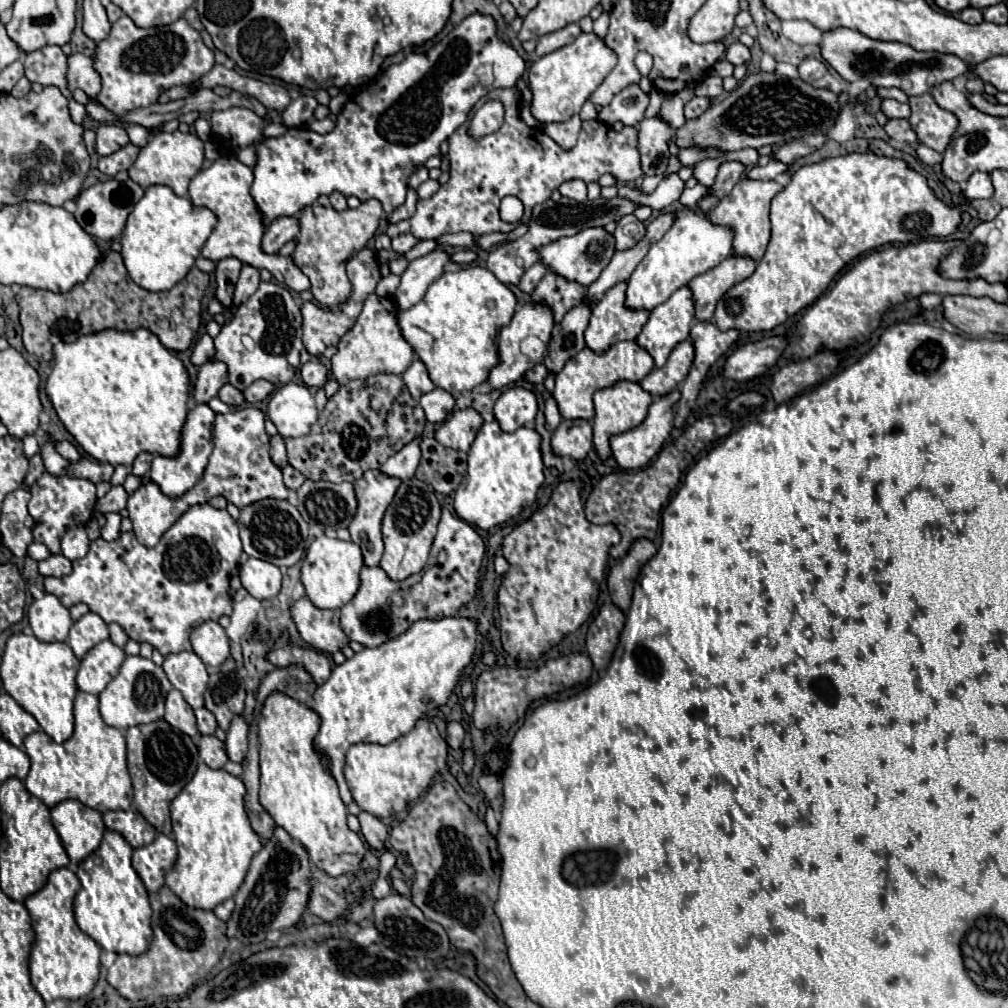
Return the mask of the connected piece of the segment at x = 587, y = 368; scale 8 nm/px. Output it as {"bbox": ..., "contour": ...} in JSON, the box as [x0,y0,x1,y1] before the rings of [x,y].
{"bbox":[553,341,653,421],"contour":[[[621,341],[615,343],[605,353],[593,353],[591,349],[583,349],[575,359],[569,359],[567,365],[555,377],[555,391],[553,399],[557,401],[559,413],[563,419],[587,419],[591,421],[593,411],[593,393],[595,389],[613,387],[617,381],[633,381],[639,383],[649,371],[653,369],[651,355],[641,349],[635,341]]]}

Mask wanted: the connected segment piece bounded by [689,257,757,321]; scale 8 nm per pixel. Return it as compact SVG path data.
M727 257L717 267L689 281L691 295L695 297L695 319L711 321L717 301L727 289L747 279L755 271L757 263L749 257Z

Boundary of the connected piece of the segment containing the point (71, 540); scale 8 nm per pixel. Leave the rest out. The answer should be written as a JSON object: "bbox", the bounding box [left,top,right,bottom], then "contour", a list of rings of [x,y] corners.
{"bbox":[61,527,89,561],"contour":[[[83,527],[69,529],[61,537],[61,551],[71,561],[85,557],[87,555],[87,549],[89,549],[89,537],[87,537],[87,533],[85,533]]]}

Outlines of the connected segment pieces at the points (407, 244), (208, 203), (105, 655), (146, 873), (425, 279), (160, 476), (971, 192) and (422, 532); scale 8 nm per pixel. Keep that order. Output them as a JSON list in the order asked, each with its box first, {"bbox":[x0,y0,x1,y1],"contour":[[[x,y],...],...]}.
[{"bbox":[393,233,417,253],"contour":[[[403,233],[393,239],[393,251],[397,251],[397,253],[407,253],[415,245],[417,245],[417,239],[411,233]]]},{"bbox":[189,157,309,293],"contour":[[[219,157],[217,161],[213,161],[209,167],[201,169],[191,179],[191,185],[189,185],[191,201],[195,205],[203,205],[203,207],[211,209],[219,217],[217,229],[213,229],[213,233],[209,235],[207,243],[201,249],[201,255],[211,261],[235,257],[243,265],[251,265],[255,269],[267,269],[275,277],[275,281],[301,293],[301,291],[309,289],[309,279],[293,263],[293,259],[283,257],[279,253],[269,255],[269,253],[263,253],[263,249],[261,249],[265,225],[263,225],[263,215],[257,209],[257,205],[249,193],[251,183],[253,183],[253,171],[247,165],[243,165],[237,157]]]},{"bbox":[77,639,125,695],"contour":[[[109,639],[95,645],[85,659],[81,661],[81,667],[77,671],[77,687],[79,691],[99,695],[111,679],[117,677],[121,663],[125,659],[125,653],[121,647],[111,643]]]},{"bbox":[133,833,177,893],"contour":[[[159,833],[153,843],[133,851],[133,867],[143,879],[149,893],[155,893],[165,883],[165,873],[169,873],[177,859],[177,845],[171,837]]]},{"bbox":[395,249,451,309],"contour":[[[435,249],[429,255],[411,261],[409,267],[403,271],[401,283],[399,283],[397,293],[395,293],[397,307],[399,309],[409,309],[415,303],[419,303],[423,299],[427,287],[443,275],[449,259],[451,257],[449,257],[447,251]]]},{"bbox":[149,405,215,499],"contour":[[[197,405],[189,411],[185,427],[183,427],[183,437],[181,437],[181,453],[171,459],[171,457],[161,457],[155,455],[151,461],[151,471],[149,477],[151,481],[171,499],[181,497],[183,493],[187,493],[191,487],[195,487],[201,477],[203,471],[207,467],[207,459],[213,451],[213,441],[211,441],[211,433],[213,433],[213,423],[215,423],[215,411],[209,405]]]},{"bbox":[965,171,993,199],"contour":[[[975,171],[965,187],[965,197],[967,199],[989,199],[993,195],[993,185],[991,185],[991,177],[989,173],[981,173]]]},{"bbox":[379,477,441,581],"contour":[[[415,477],[409,481],[403,481],[399,485],[399,489],[381,521],[385,553],[381,557],[379,567],[387,573],[387,577],[391,577],[393,581],[401,581],[413,573],[419,573],[425,567],[429,549],[433,545],[435,531],[437,531],[439,517],[441,517],[441,503],[437,501],[431,485],[427,485]]]}]

